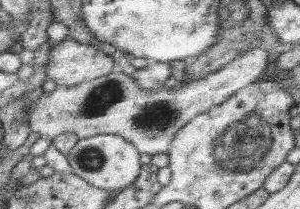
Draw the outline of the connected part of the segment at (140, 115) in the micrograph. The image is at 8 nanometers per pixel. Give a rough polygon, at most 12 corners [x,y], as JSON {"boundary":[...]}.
{"boundary":[[255,47],[202,79],[144,89],[116,70],[26,106],[51,141],[110,134],[168,154],[202,113],[260,81]]}

